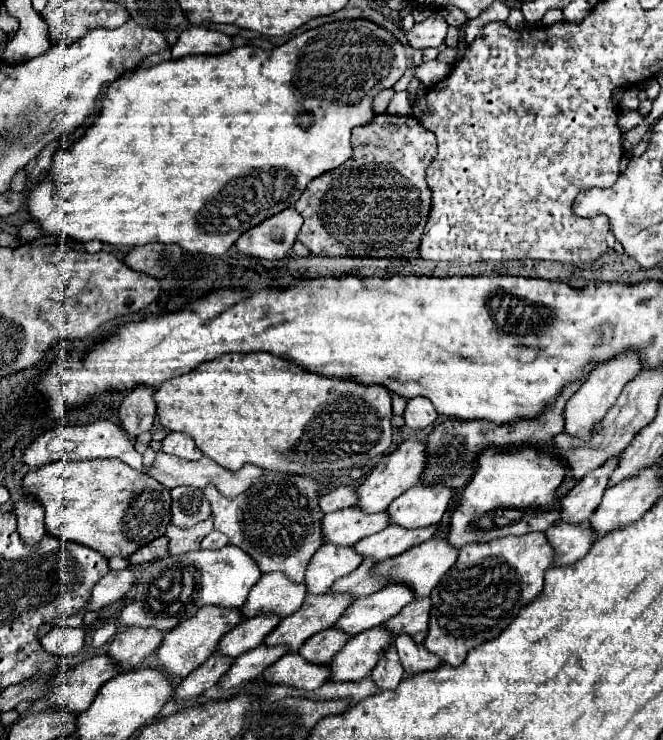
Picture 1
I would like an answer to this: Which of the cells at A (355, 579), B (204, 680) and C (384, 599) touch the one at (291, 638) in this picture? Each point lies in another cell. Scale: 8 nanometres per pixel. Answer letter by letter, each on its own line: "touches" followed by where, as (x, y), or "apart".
A: touches (343, 592)
B: apart
C: touches (343, 613)

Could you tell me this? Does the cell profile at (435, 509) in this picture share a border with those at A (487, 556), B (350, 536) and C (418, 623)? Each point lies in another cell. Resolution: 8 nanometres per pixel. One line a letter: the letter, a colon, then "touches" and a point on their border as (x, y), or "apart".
A: apart
B: touches (388, 516)
C: apart

